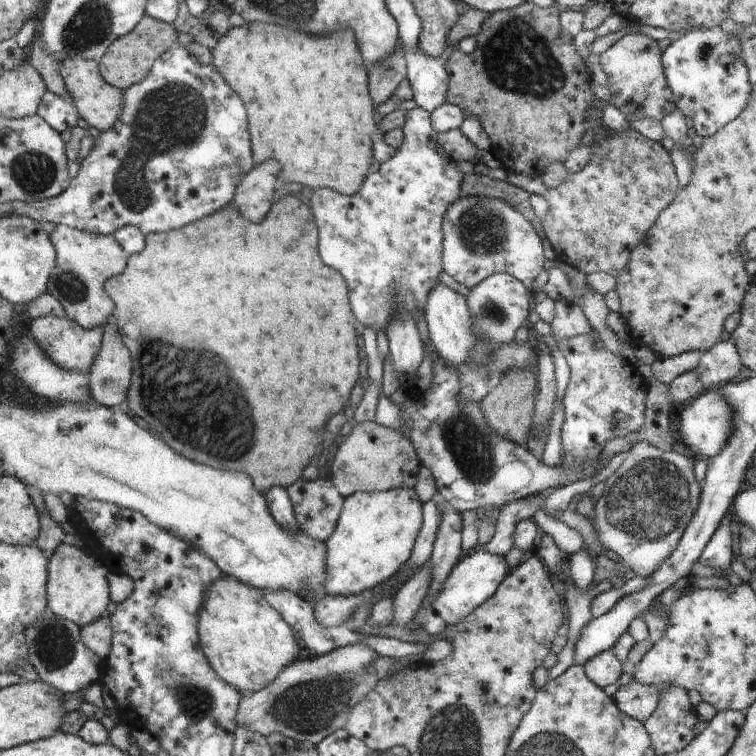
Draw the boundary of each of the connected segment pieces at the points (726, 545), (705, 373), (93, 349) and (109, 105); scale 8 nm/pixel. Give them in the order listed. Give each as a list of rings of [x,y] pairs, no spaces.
[[[728,512],[719,527],[715,530],[714,538],[704,547],[699,556],[702,564],[711,567],[728,569],[732,557],[732,528],[730,524],[734,520],[732,512]]]
[[[732,337],[703,351],[696,370],[710,390],[730,382],[740,372],[741,356]]]
[[[40,317],[29,320],[29,334],[43,348],[52,359],[56,359],[56,364],[64,370],[80,371],[88,374],[94,364],[100,347],[103,344],[103,326],[85,329],[75,320],[64,317]]]
[[[79,56],[64,58],[59,63],[59,73],[79,118],[83,118],[88,126],[94,126],[100,132],[108,131],[115,126],[122,114],[124,90],[117,89],[104,80],[97,61],[86,60]]]

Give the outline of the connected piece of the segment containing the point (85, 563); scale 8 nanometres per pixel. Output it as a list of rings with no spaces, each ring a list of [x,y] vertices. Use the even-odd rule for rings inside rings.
[[[62,542],[51,554],[48,562],[48,608],[56,616],[71,620],[82,627],[94,623],[102,618],[106,612],[110,598],[108,598],[108,582],[106,582],[106,568],[96,558],[84,554],[80,547],[70,546],[70,542]]]

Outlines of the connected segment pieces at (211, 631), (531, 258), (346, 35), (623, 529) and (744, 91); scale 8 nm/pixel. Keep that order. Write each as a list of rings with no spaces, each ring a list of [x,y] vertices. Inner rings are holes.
[[[224,576],[210,585],[204,594],[203,606],[199,610],[199,640],[203,652],[219,676],[241,694],[255,693],[270,684],[296,660],[300,650],[298,635],[284,617],[264,598],[256,587],[247,585],[234,577]]]
[[[460,196],[460,200],[456,202],[456,204],[452,204],[452,212],[448,212],[448,220],[443,220],[444,223],[444,264],[443,271],[450,276],[450,278],[454,278],[458,284],[465,286],[467,289],[474,288],[483,282],[484,279],[488,278],[490,275],[494,275],[496,273],[506,273],[510,276],[516,277],[519,281],[523,281],[523,283],[528,287],[532,287],[532,282],[536,280],[536,276],[542,272],[542,264],[544,264],[544,254],[542,254],[542,242],[540,242],[540,238],[538,238],[538,234],[534,232],[534,228],[532,228],[531,222],[526,220],[526,217],[519,210],[515,208],[510,208],[506,202],[502,202],[502,200],[494,200],[494,202],[498,202],[496,204],[496,208],[484,207],[482,204],[484,200],[478,200],[477,202],[474,200],[474,204],[464,204],[464,200],[462,200]]]
[[[248,21],[218,36],[216,47],[211,49],[213,65],[246,106],[255,164],[270,159],[279,161],[283,166],[279,176],[282,185],[296,182],[310,188],[324,186],[350,196],[366,182],[364,178],[372,160],[370,136],[376,132],[376,124],[368,98],[368,74],[354,40],[355,32],[351,28],[332,32],[332,36],[314,36],[276,24]]]
[[[638,441],[625,454],[620,467],[608,476],[604,481],[604,490],[595,503],[595,515],[592,524],[598,537],[602,552],[613,555],[632,572],[649,578],[659,570],[659,567],[670,558],[676,547],[679,546],[688,526],[696,515],[696,506],[699,506],[703,490],[700,490],[694,470],[692,459],[681,455],[676,451],[661,451],[659,448],[648,444],[646,441]]]
[[[719,26],[694,30],[664,49],[662,63],[667,83],[672,84],[671,91],[680,100],[682,114],[692,120],[692,134],[712,136],[747,108],[754,86],[740,58],[740,49],[740,40]]]

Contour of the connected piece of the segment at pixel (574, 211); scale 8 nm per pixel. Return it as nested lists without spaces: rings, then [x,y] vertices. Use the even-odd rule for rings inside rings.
[[[631,126],[621,131],[603,128],[590,148],[589,163],[578,172],[568,173],[563,183],[556,188],[548,188],[541,177],[530,178],[522,173],[508,172],[506,180],[515,187],[540,194],[547,200],[549,210],[541,219],[541,231],[552,245],[555,260],[585,274],[605,272],[616,278],[625,270],[634,247],[647,238],[646,232],[654,226],[660,212],[676,198],[678,180],[670,154],[660,146],[660,142],[644,138]]]

